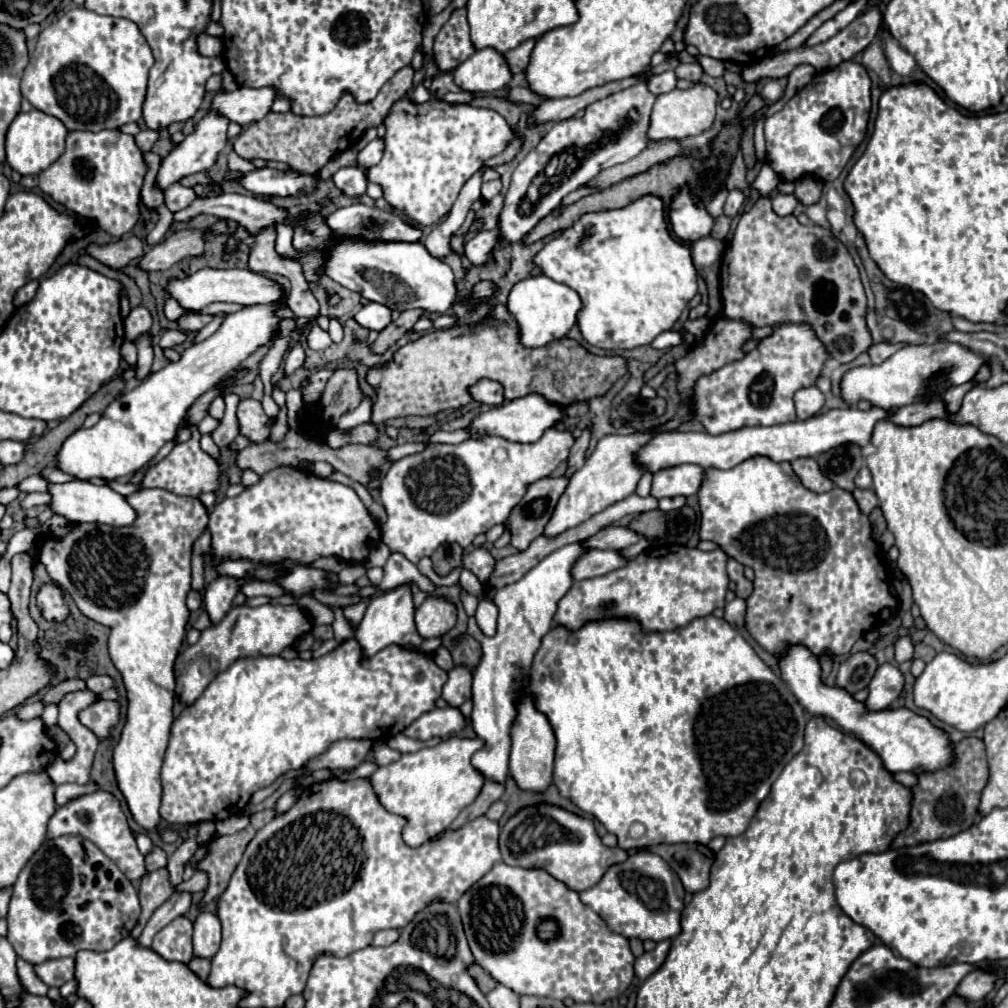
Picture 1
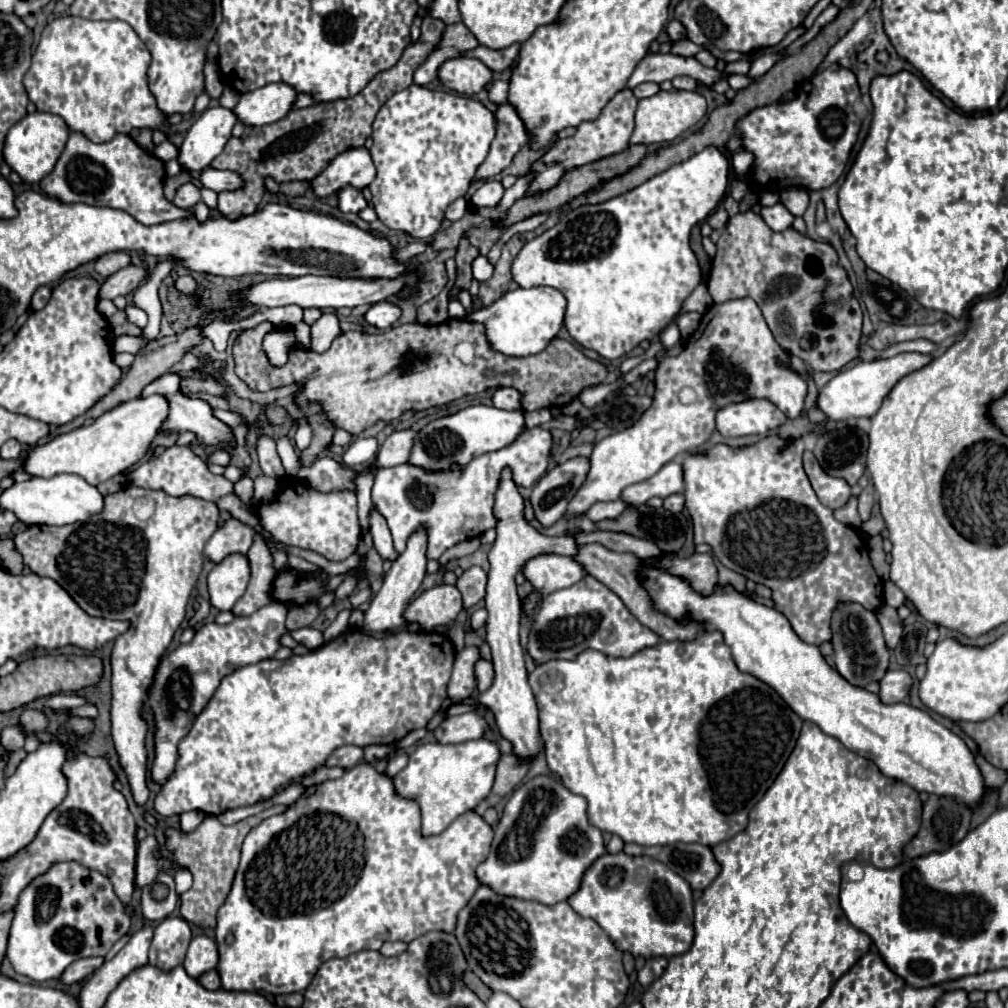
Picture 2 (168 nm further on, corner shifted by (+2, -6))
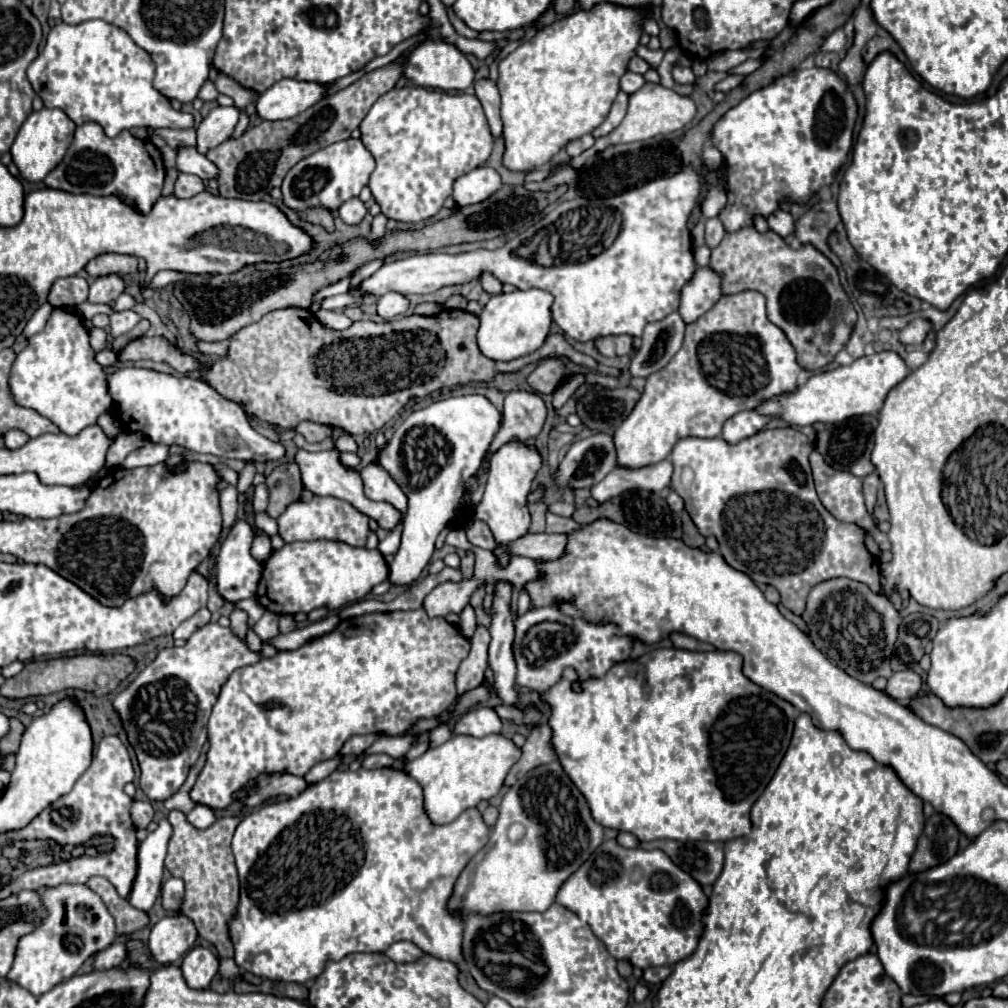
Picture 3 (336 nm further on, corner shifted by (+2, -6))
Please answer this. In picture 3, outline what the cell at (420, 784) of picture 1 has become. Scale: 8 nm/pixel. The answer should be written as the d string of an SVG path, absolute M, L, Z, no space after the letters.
M458 735L408 761L404 771L422 785L424 809L428 819L434 825L446 825L452 823L462 811L476 807L484 799L494 797L518 757L520 749L504 735L488 735L482 739Z

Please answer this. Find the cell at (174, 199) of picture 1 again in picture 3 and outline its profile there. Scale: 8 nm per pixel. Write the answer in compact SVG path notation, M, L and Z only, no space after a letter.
M180 173L178 181L176 181L176 189L174 195L178 195L178 199L190 199L198 193L202 193L206 189L204 181L196 175L188 175L188 173Z

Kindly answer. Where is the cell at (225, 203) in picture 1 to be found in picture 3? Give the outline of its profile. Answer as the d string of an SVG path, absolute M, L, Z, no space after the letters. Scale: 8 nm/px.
M84 123L76 127L74 141L68 147L62 163L46 175L44 183L52 189L68 193L90 193L96 197L116 195L138 213L146 215L162 197L164 163L160 151L150 143L150 139L132 137L130 131L122 131L118 137L110 139L104 135L100 125Z

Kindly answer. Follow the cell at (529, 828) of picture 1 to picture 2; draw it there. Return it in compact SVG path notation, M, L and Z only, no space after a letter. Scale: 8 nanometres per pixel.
M538 775L522 783L508 799L490 855L476 867L476 879L504 897L556 905L578 891L584 871L604 853L602 831L588 823L586 799L568 791L558 775Z

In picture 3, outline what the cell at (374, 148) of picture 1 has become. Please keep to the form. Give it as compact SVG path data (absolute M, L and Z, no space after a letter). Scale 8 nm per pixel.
M346 139L332 143L326 149L320 149L310 157L302 159L288 171L282 183L282 199L288 207L296 211L304 211L316 205L324 209L338 209L350 197L358 197L362 187L368 185L374 167L376 167L374 157L370 155L370 151L366 151L360 139Z

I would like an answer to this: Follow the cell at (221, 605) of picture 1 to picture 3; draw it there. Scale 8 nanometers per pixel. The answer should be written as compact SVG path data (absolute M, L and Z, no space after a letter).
M238 521L232 531L228 533L226 541L222 543L222 549L218 553L216 559L216 585L218 585L218 593L222 595L222 599L230 601L230 603L238 603L242 599L250 599L256 595L256 587L258 581L262 577L262 563L258 563L252 555L250 555L250 545L254 539L254 531L250 527L248 521Z

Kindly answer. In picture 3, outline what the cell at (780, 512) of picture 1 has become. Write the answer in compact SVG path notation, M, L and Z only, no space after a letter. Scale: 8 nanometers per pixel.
M782 427L760 431L736 445L726 443L722 437L686 437L680 439L670 453L670 461L674 463L672 489L682 495L686 511L698 531L704 537L712 535L718 539L720 555L730 567L746 573L752 581L766 581L768 585L774 585L782 597L782 605L798 615L806 609L810 589L828 579L848 577L858 583L866 583L870 591L880 591L880 563L866 551L864 531L854 523L834 519L814 491L808 465L812 449L812 441L802 431Z

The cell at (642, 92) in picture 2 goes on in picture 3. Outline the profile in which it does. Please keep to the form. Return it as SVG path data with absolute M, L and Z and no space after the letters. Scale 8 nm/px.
M628 71L628 73L624 73L624 77L620 79L620 89L622 89L622 91L626 91L626 93L630 95L630 93L634 93L634 91L642 89L642 87L644 87L644 83L646 83L646 79L644 79L642 75L636 75L636 73Z

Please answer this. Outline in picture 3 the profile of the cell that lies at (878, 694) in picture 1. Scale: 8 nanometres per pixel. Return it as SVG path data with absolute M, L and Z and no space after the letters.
M898 671L898 673L892 673L884 691L892 699L902 701L902 699L914 697L920 691L920 687L922 687L920 675L916 675L914 671Z

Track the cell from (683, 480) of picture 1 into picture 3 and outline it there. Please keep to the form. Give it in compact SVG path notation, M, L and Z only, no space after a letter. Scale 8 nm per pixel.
M664 459L656 465L642 467L642 469L616 467L614 471L610 471L610 475L604 477L604 481L600 481L596 487L592 487L590 493L596 501L606 503L612 497L618 497L630 489L660 493L662 489L670 487L670 483L672 483L672 461Z

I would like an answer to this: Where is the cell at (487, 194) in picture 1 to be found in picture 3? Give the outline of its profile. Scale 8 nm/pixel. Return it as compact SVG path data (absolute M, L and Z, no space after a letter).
M478 167L478 169L462 175L460 179L456 179L452 197L456 199L456 203L460 207L474 205L474 203L482 203L482 199L488 199L490 195L494 195L494 191L498 191L498 187L502 187L500 175L492 167Z

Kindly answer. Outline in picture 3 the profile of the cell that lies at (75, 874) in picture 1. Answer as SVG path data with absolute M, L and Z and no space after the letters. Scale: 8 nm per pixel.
M62 883L58 887L48 887L42 889L40 901L46 909L46 917L32 933L26 933L18 941L14 965L6 975L34 995L42 995L64 979L70 979L88 957L104 951L118 939L114 917L102 903L102 897L88 885Z

